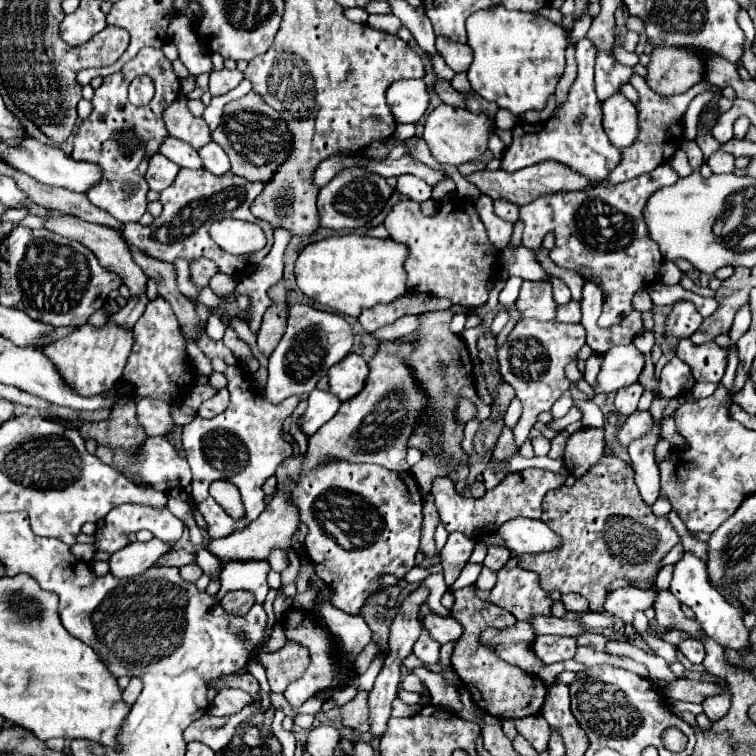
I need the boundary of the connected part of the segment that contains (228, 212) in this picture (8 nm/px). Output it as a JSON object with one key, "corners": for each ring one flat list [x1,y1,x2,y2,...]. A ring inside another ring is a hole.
{"corners":[[180,169,180,173,176,175,174,183,162,191,160,201,162,201,162,215,156,217,152,221,152,225,144,227,140,223,126,223,124,225,124,239,126,243,142,249,146,255,172,263,178,257,184,257,186,261,194,261,198,257,208,257,212,261,216,261,216,265,220,267,222,273,228,275,240,275,246,267,250,265,258,265,270,251,272,243,274,243,274,233,272,227,266,221,256,219,250,213,250,205,256,199,256,195,260,195,264,189,262,183,252,183,246,181,238,175,234,175,232,171,224,173,224,175,212,175,206,169],[224,217,234,217,234,219,242,219,242,221,252,221,258,223,262,227,262,231,268,237,268,243,262,251,250,253,250,255,230,255,224,249,220,249,208,235,208,229,214,221,224,219]]}

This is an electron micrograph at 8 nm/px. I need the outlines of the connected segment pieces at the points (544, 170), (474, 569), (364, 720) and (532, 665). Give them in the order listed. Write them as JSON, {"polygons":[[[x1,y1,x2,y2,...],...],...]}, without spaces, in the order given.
{"polygons":[[[542,161,542,163,536,163,532,167,526,167,526,169,520,169,516,173,508,173,508,171,474,171,472,175,466,175,466,181,476,185,480,189,482,195,488,195,492,201,496,199,506,199,510,203,516,203,516,205,526,205,530,203,532,199,536,199,538,195,544,195,544,193,558,193,558,191,584,191,588,187,592,187,592,183,588,183,586,177,578,175,574,169,562,165,562,163,556,163,556,161]],[[468,562,458,579,454,582,454,584,449,588,450,591,455,591,457,589,469,586,474,584,482,570,483,564,474,564]],[[360,691,354,701,342,705,340,715,342,715,340,717,342,727,366,733,370,729,370,725,368,725,368,693]],[[516,623,514,627,506,631,488,629,482,633,482,641,490,643,500,659,518,665,520,669,536,675,544,663,532,655,532,639,536,639,536,633,532,631,530,623]]]}

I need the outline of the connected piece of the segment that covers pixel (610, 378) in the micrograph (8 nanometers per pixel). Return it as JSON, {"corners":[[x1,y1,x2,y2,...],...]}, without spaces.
{"corners":[[634,345,612,347,610,351,606,351,602,359,594,393,608,395,616,393,622,387,628,387,630,383,636,383,642,367,644,367,644,357]]}

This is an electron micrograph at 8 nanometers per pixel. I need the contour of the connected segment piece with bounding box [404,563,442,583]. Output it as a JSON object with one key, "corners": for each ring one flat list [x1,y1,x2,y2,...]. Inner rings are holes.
{"corners":[[434,565,434,567,414,567,410,573,404,575,404,579,408,583,420,583,422,579,426,579,430,573,440,573,442,571,442,565]]}

